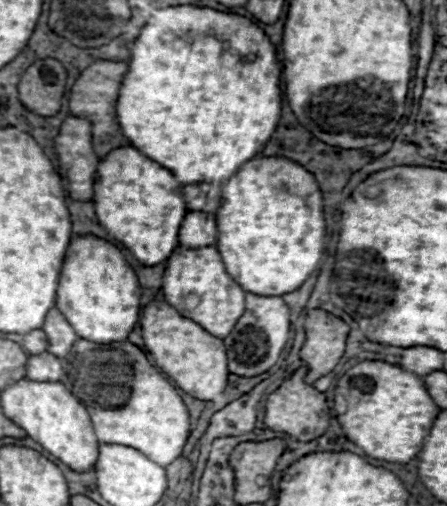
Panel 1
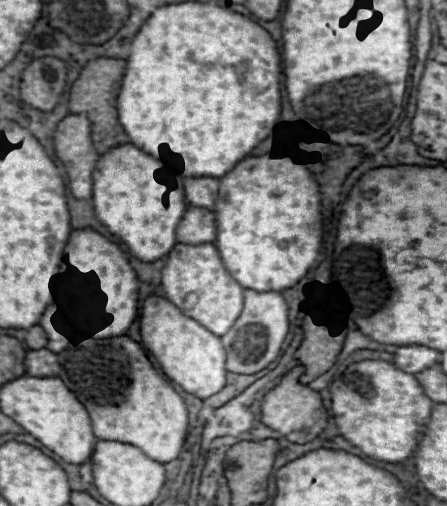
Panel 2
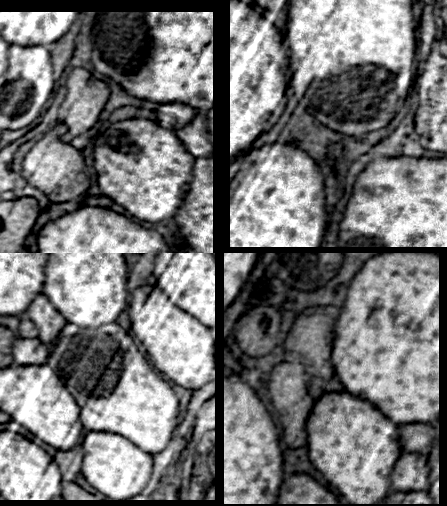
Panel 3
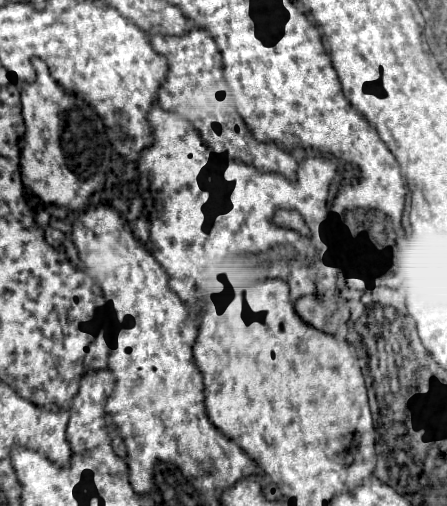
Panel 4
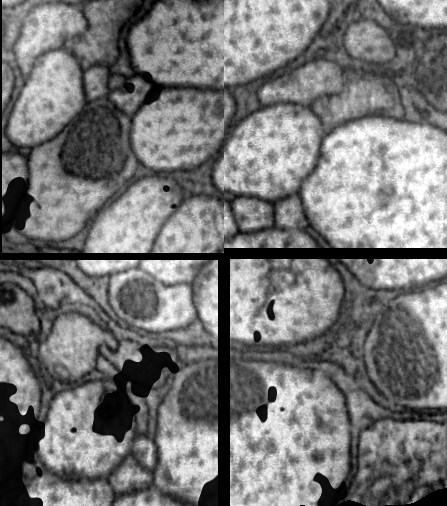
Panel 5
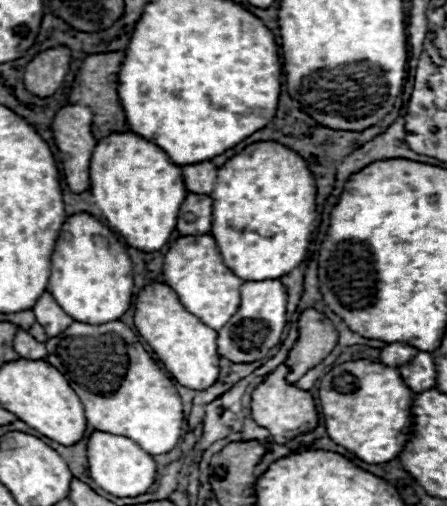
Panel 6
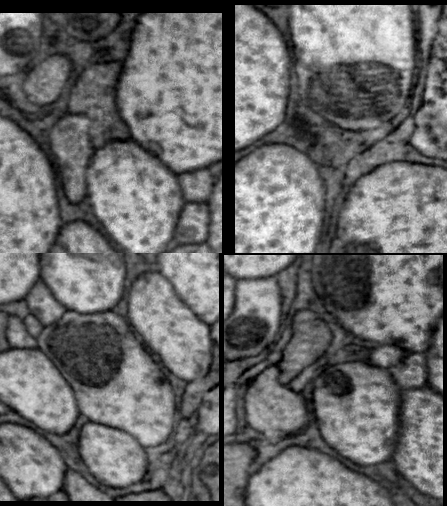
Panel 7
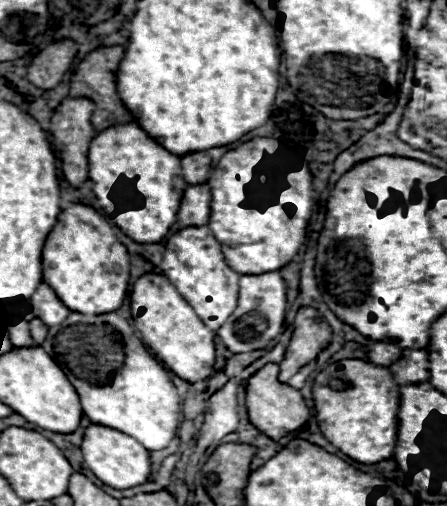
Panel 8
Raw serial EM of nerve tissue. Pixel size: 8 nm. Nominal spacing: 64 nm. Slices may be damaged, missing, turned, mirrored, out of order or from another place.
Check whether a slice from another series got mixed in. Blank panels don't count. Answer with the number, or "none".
4

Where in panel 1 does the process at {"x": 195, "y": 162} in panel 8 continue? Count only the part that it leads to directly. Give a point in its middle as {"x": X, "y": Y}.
{"x": 205, "y": 197}

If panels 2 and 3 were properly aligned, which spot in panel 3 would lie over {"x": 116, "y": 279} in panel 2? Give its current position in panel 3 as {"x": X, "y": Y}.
{"x": 107, "y": 273}

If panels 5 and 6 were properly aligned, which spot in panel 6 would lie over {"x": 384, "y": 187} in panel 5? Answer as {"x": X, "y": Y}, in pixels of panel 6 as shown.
{"x": 190, "y": 84}

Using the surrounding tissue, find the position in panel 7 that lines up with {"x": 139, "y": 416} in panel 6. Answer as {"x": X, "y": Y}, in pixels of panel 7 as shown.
{"x": 134, "y": 410}

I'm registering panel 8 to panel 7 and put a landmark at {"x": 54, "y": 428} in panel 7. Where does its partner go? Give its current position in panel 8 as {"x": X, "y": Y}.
{"x": 59, "y": 434}

